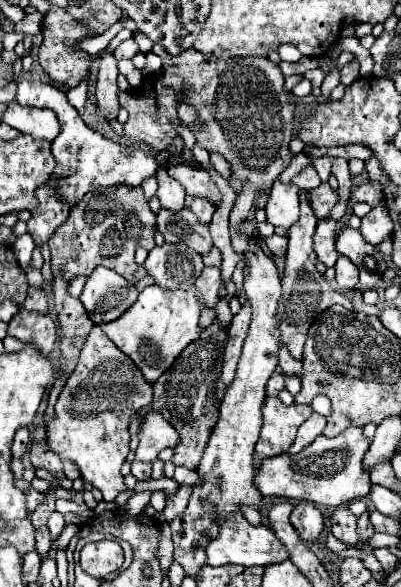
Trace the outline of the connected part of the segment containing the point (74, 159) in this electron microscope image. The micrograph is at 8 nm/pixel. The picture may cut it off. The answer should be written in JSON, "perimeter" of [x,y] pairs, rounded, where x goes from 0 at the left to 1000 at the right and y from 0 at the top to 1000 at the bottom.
{"perimeter":[[[52,135],[47,152],[42,152],[42,172],[60,182],[132,186],[147,199],[152,227],[127,244],[127,257],[142,274],[142,284],[132,295],[147,302],[162,302],[162,308],[147,308],[142,315],[142,332],[172,342],[172,349],[197,346],[217,325],[232,325],[242,319],[277,319],[292,312],[342,319],[352,315],[357,305],[392,295],[392,274],[382,261],[372,257],[362,261],[357,254],[332,254],[332,250],[282,244],[262,237],[257,230],[227,223],[197,199],[192,186],[172,179],[162,158],[132,148],[127,141],[107,141],[97,135]]]}

